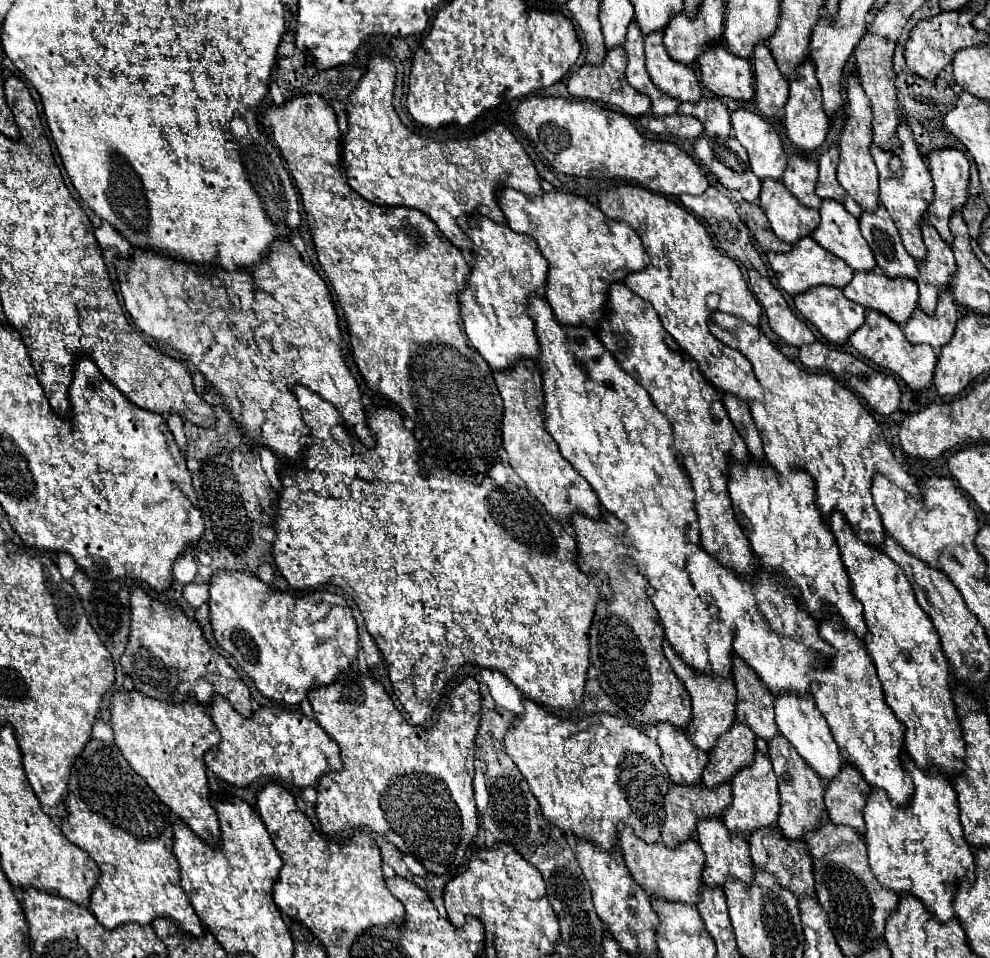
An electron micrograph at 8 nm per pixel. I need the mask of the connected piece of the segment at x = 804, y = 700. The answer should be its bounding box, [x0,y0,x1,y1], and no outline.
[774,695,842,781]

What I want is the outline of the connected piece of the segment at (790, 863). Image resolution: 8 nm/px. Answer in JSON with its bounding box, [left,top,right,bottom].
[750,831,816,897]

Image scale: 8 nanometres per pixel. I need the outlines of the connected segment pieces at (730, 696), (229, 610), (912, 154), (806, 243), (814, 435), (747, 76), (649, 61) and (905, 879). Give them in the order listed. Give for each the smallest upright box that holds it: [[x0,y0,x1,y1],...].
[[664,641,736,753],[210,571,358,707],[870,123,934,261],[768,237,854,295],[710,313,922,549],[698,45,754,101],[644,31,702,103],[864,753,974,923]]

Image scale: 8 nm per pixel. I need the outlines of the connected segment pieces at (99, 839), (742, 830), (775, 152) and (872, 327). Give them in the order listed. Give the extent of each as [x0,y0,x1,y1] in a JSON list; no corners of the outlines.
[[60,739,204,937],[722,751,780,837],[732,109,786,181],[850,309,936,391]]

